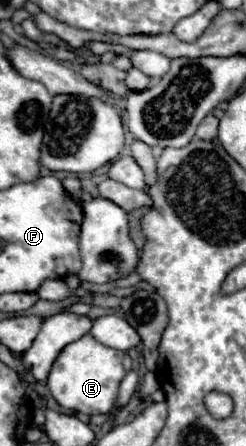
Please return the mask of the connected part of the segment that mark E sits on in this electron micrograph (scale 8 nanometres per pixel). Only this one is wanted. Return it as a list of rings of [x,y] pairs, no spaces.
[[[84,335],[78,341],[68,343],[60,355],[56,357],[50,375],[48,375],[48,389],[52,397],[60,403],[64,409],[74,409],[86,415],[96,415],[96,413],[110,413],[112,403],[118,391],[118,385],[122,377],[126,375],[122,367],[122,351],[104,347],[98,343],[92,335]]]

